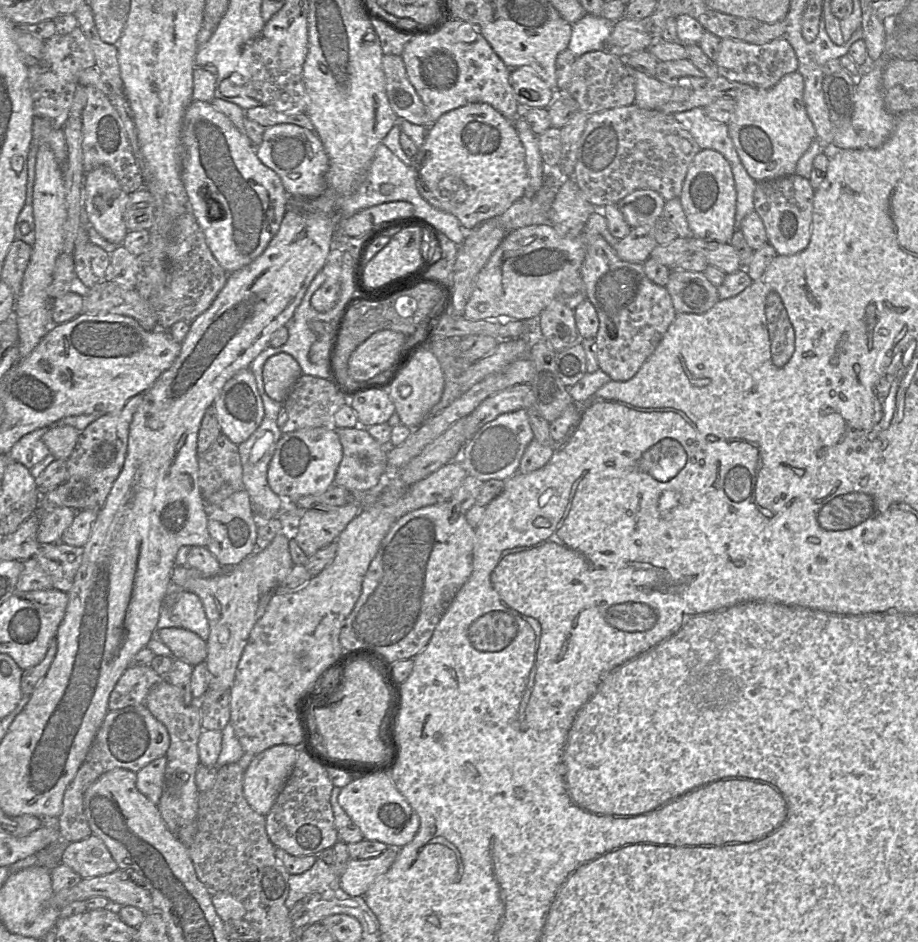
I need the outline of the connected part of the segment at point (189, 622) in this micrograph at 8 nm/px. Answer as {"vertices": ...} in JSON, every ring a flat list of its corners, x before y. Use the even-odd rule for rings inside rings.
{"vertices":[[176,590,160,612,156,629,184,628,196,633,205,642,209,637,209,622,201,599,187,590]]}

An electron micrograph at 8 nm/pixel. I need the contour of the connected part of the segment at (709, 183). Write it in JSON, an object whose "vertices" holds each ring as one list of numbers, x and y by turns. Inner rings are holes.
{"vertices":[[711,149,697,153,684,180,680,201,694,237,730,244,735,232,737,194,731,166,721,153]]}

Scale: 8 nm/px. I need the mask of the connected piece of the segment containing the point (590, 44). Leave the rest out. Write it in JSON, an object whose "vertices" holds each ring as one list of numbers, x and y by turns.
{"vertices":[[586,14,572,25,568,49,576,58,588,52,603,51,614,26,615,22,607,18]]}

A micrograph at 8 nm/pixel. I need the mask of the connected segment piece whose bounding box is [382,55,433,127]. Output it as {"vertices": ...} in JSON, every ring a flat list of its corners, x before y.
{"vertices":[[383,55,382,68,389,104,398,118,426,127,433,124,430,123,424,103,407,77,402,56]]}

